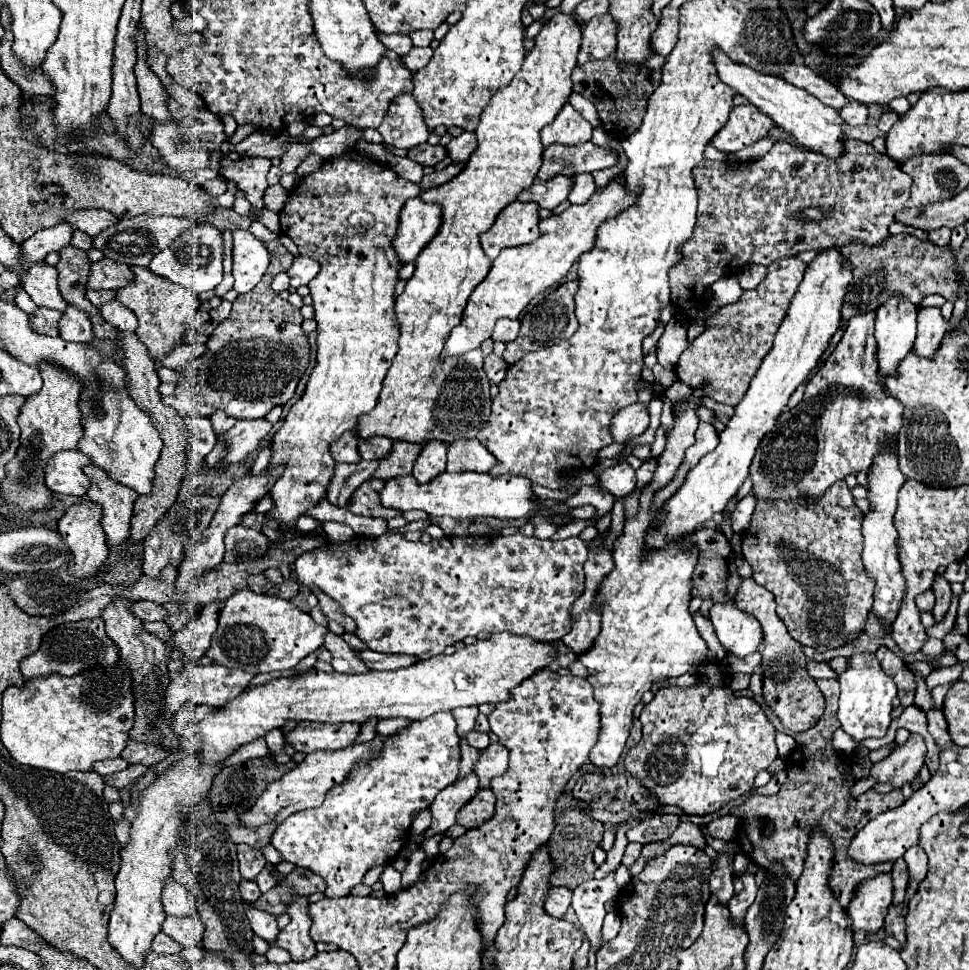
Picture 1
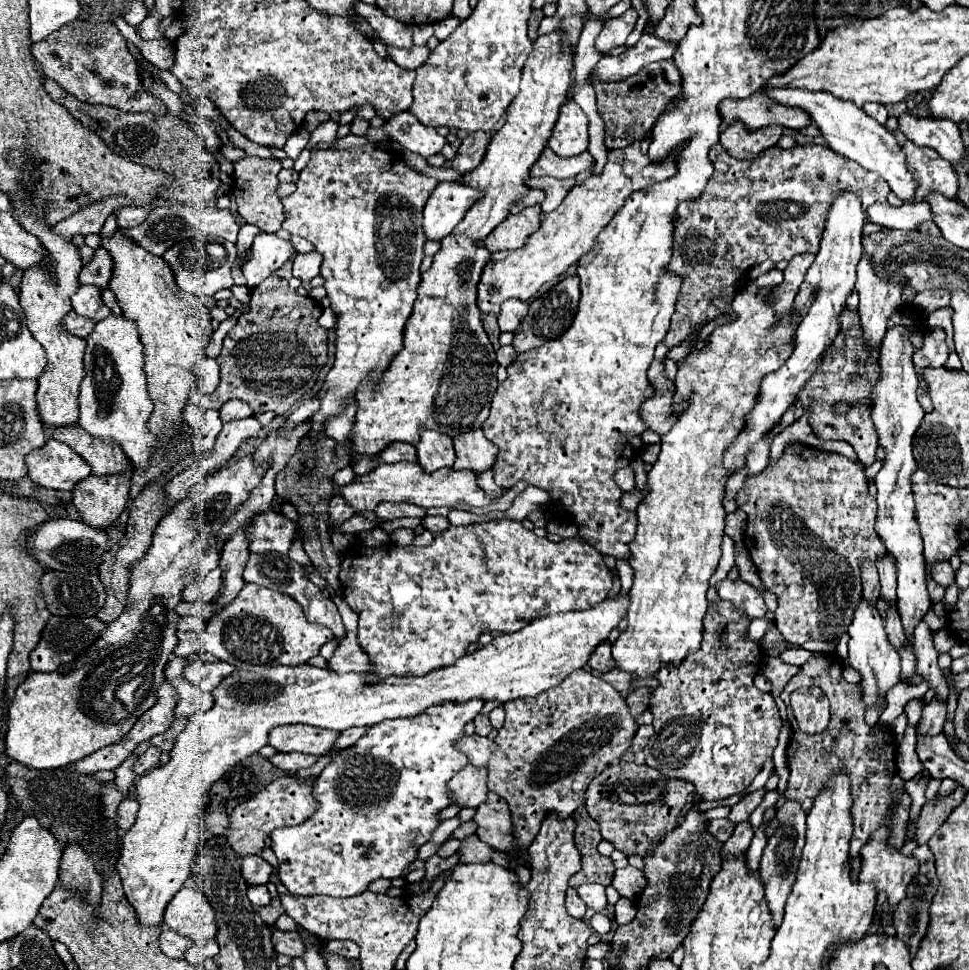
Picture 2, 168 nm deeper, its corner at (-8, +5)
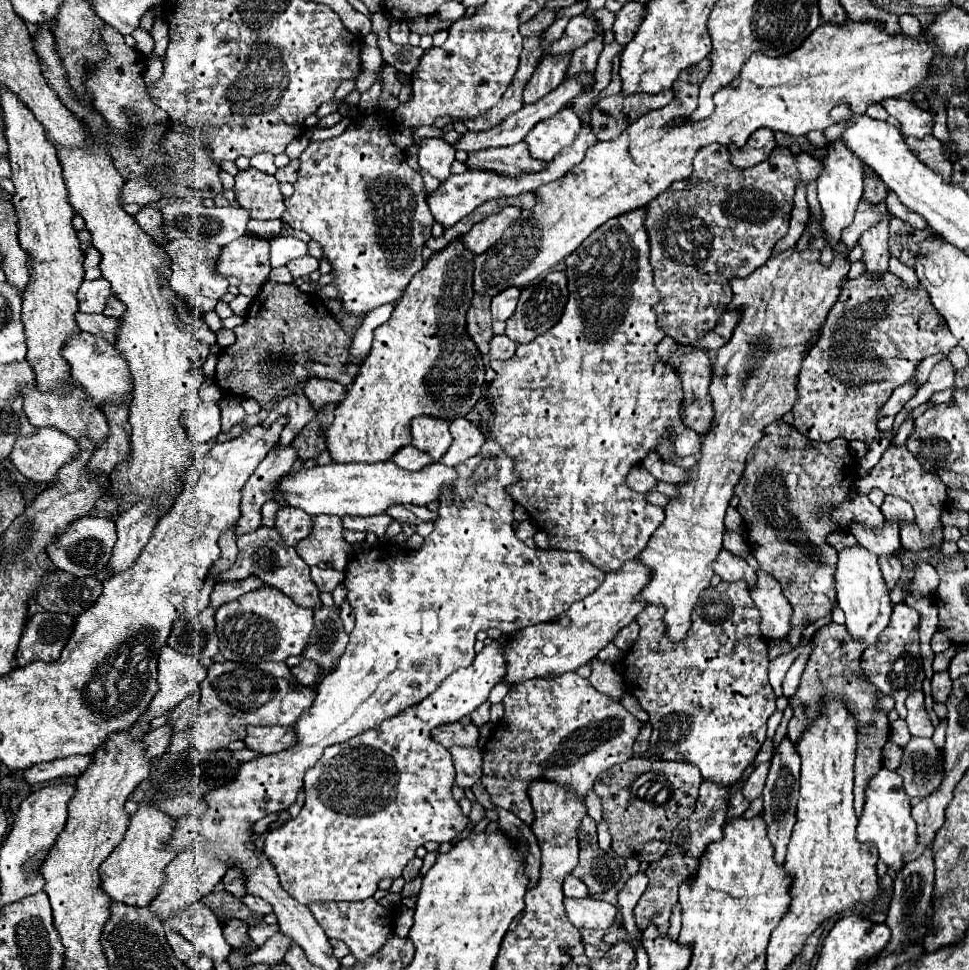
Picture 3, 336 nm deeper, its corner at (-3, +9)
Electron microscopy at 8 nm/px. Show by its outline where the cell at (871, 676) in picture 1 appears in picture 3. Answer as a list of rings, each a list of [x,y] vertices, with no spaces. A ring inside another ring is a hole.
[[[859,543],[837,553],[839,561],[835,571],[835,591],[837,603],[845,611],[845,625],[857,641],[863,641],[865,645],[875,645],[879,633],[889,625],[889,617],[893,611],[889,601],[889,589],[879,569],[877,557],[873,553],[867,553],[867,549],[863,549],[863,545]]]

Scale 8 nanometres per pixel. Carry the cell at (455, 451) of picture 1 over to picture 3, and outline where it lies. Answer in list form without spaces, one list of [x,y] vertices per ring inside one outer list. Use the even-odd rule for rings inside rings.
[[[459,417],[451,423],[451,435],[453,435],[453,443],[441,459],[441,463],[447,467],[453,467],[453,465],[463,463],[465,459],[477,455],[483,445],[481,431],[475,425],[471,425],[465,417]]]

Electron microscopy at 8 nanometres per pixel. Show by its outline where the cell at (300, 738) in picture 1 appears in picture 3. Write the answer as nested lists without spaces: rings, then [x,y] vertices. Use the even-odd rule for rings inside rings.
[[[251,727],[247,729],[247,737],[243,739],[245,747],[255,753],[279,753],[295,745],[295,733],[291,727]]]

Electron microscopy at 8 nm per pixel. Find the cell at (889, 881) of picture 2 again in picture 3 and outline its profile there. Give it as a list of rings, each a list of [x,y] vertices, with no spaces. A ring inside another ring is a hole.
[[[881,769],[867,783],[865,805],[859,817],[859,825],[857,825],[857,839],[863,843],[865,841],[875,843],[875,847],[879,849],[879,857],[885,861],[885,865],[893,869],[901,869],[903,855],[917,847],[917,825],[911,817],[911,801],[907,793],[903,791],[901,777],[895,771]]]

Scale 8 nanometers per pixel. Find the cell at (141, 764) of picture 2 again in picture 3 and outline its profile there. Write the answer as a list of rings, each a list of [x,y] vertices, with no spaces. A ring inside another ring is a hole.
[[[163,725],[159,729],[153,729],[145,735],[145,743],[147,743],[147,755],[149,757],[159,757],[163,753],[167,753],[167,747],[171,743],[173,737],[173,725]]]

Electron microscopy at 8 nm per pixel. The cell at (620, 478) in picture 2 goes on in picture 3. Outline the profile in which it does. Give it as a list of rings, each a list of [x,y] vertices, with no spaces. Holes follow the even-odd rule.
[[[635,467],[631,473],[629,473],[629,487],[639,491],[639,493],[651,493],[655,491],[655,477],[651,477],[643,467]]]

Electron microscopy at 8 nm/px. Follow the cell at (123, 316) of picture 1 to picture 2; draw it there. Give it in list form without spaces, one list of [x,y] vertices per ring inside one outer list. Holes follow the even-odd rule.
[[[108,315],[100,323],[96,323],[94,331],[86,337],[86,353],[84,353],[84,365],[86,365],[86,377],[80,385],[80,427],[86,429],[92,437],[110,439],[114,445],[118,445],[124,455],[130,459],[130,463],[136,469],[144,469],[152,461],[156,437],[152,437],[148,429],[148,417],[152,415],[152,399],[146,391],[146,373],[144,373],[144,351],[140,343],[138,329],[134,321],[128,321],[124,315]]]

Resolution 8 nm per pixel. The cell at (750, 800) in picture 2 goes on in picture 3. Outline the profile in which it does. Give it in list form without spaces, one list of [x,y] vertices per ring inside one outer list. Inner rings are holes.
[[[759,763],[759,765],[755,767],[755,771],[751,773],[751,777],[745,781],[745,785],[743,785],[743,795],[745,795],[749,801],[761,797],[763,785],[765,785],[765,779],[767,779],[767,773],[769,773],[769,763]]]

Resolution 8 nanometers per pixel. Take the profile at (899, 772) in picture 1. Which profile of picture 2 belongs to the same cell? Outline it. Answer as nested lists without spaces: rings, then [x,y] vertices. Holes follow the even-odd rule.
[[[932,699],[922,709],[922,717],[920,717],[916,731],[918,731],[918,735],[938,735],[938,733],[942,733],[944,721],[946,721],[946,703]]]

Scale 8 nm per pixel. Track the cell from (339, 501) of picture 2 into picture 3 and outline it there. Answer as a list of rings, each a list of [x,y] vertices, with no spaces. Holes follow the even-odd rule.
[[[319,515],[313,517],[313,531],[307,539],[299,541],[295,551],[307,565],[331,563],[335,569],[343,571],[347,561],[353,555],[351,545],[341,535],[343,523],[339,517],[333,515]]]

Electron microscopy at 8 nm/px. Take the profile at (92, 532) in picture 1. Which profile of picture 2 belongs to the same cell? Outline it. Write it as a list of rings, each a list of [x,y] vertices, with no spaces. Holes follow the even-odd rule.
[[[128,473],[116,477],[90,475],[74,487],[72,503],[78,509],[84,525],[92,529],[108,529],[122,513],[128,501],[128,489]]]

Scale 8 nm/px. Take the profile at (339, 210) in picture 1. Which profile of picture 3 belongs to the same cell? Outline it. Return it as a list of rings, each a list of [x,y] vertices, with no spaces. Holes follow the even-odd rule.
[[[359,113],[339,137],[311,141],[299,157],[301,169],[293,185],[295,193],[285,199],[287,211],[281,221],[305,231],[323,247],[323,255],[333,265],[333,283],[339,289],[341,303],[351,313],[369,313],[383,303],[397,301],[411,277],[423,269],[421,249],[431,237],[433,217],[427,209],[423,179],[407,165],[407,155],[391,143],[391,133],[393,125],[385,115]]]

